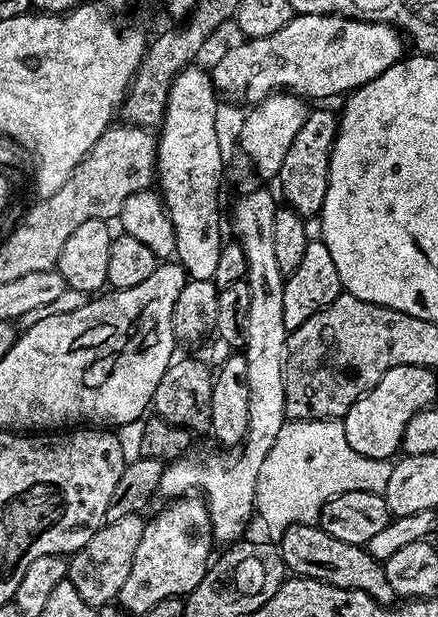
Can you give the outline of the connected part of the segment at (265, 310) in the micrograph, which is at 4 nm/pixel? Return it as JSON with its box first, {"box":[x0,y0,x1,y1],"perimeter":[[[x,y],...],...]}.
{"box":[161,187,288,542],"perimeter":[[[269,187],[250,188],[238,196],[234,204],[234,232],[236,242],[244,250],[244,258],[248,258],[248,270],[246,271],[246,285],[251,294],[252,307],[248,310],[248,338],[244,355],[248,362],[248,434],[237,450],[217,450],[211,456],[198,460],[195,464],[189,464],[189,459],[179,458],[167,463],[162,469],[161,495],[169,498],[181,498],[187,494],[201,494],[206,501],[206,509],[210,512],[210,521],[214,527],[212,536],[215,541],[238,542],[243,539],[242,531],[246,528],[250,516],[255,515],[254,491],[256,490],[256,478],[260,474],[260,466],[264,466],[264,458],[268,458],[268,450],[276,446],[276,434],[288,423],[286,403],[284,402],[284,370],[282,365],[286,363],[286,337],[288,330],[284,326],[284,286],[286,276],[280,270],[276,262],[276,250],[272,239],[272,222],[274,221],[275,193],[269,192]]]}

